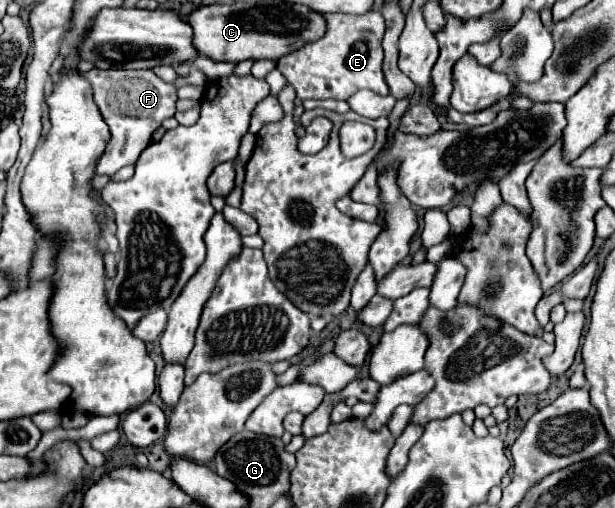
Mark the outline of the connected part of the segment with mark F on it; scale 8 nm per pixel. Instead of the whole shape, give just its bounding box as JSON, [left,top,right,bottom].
[85,69,177,175]

